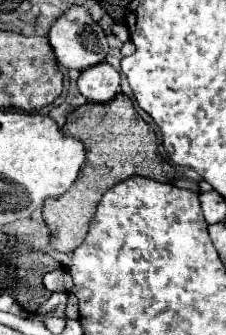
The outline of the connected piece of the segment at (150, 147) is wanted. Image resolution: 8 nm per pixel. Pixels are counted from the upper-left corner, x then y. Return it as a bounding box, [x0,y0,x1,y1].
[42,94,174,252]

